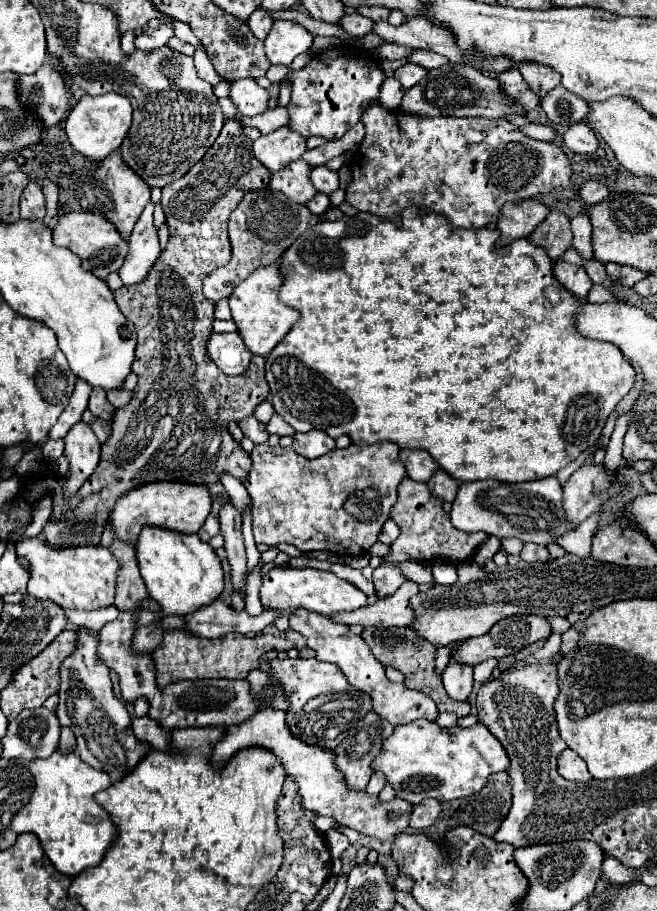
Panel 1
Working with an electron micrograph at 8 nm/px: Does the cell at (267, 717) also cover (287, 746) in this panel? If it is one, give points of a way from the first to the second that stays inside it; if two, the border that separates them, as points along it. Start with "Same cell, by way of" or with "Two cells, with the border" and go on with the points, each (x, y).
Same cell, by way of (272, 732)

